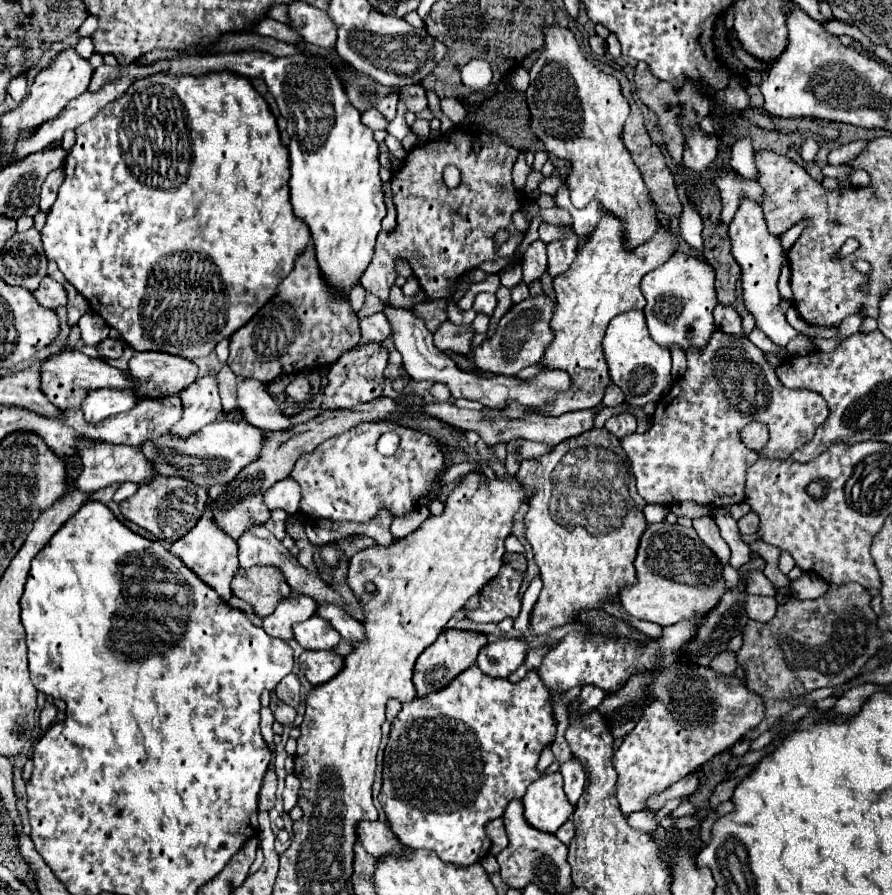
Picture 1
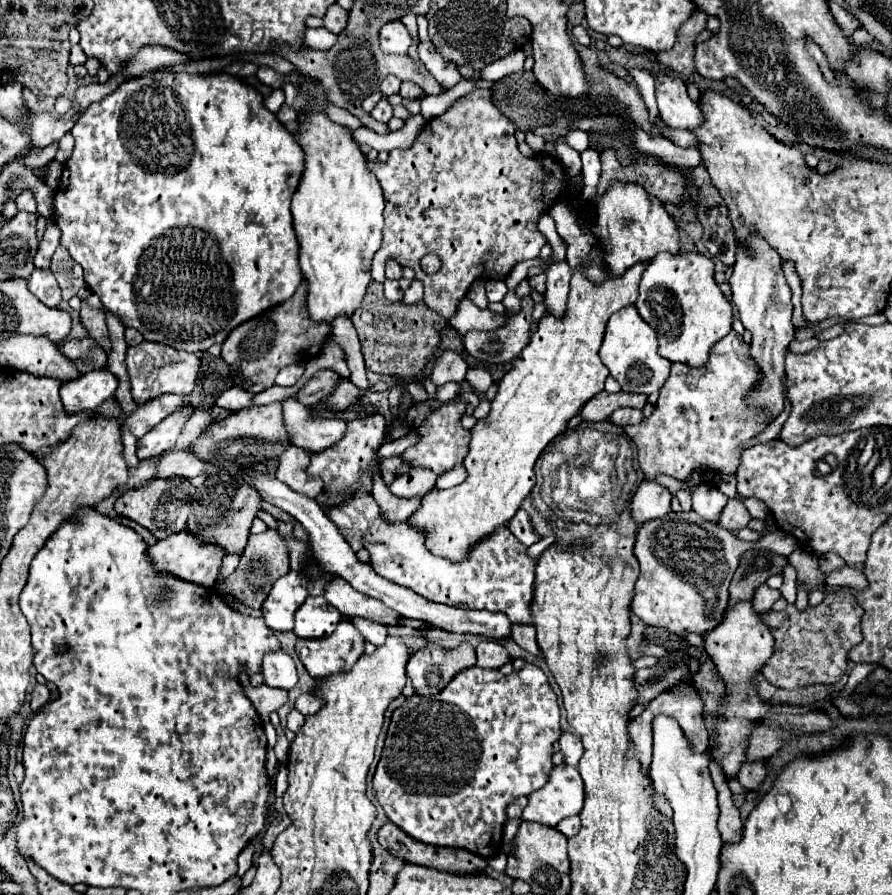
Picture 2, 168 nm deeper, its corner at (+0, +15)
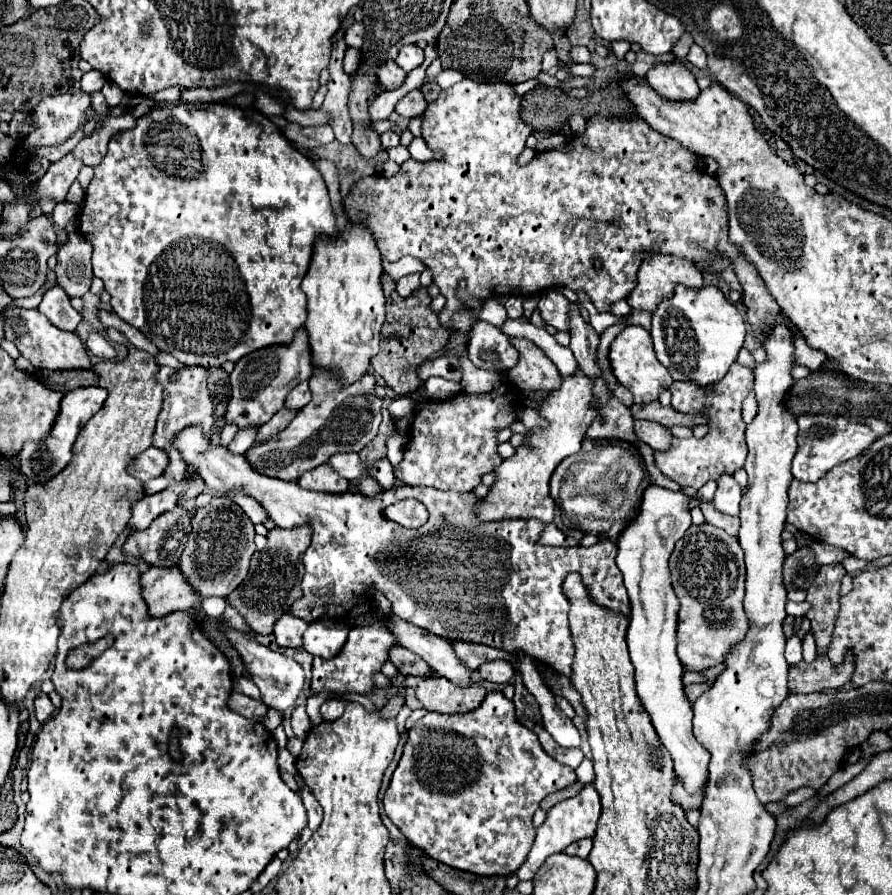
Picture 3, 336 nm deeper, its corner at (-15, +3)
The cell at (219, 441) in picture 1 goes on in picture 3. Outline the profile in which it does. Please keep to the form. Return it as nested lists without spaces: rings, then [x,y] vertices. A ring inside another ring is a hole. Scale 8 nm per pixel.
[[[313,371],[311,379],[309,379],[309,389],[311,389],[311,395],[313,395],[311,401],[295,415],[295,419],[275,439],[251,449],[245,455],[247,461],[259,473],[265,473],[269,477],[283,479],[283,481],[297,481],[303,473],[327,463],[329,457],[335,455],[335,453],[349,453],[349,451],[359,453],[365,445],[369,445],[375,439],[379,423],[381,423],[381,397],[375,395],[375,391],[373,391],[375,385],[377,385],[377,381],[369,373],[363,379],[355,381],[353,385],[341,387],[335,381],[331,381],[327,371]]]

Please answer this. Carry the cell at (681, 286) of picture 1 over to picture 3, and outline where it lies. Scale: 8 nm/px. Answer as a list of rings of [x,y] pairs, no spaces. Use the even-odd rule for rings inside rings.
[[[683,285],[675,287],[671,299],[661,301],[653,313],[651,337],[655,355],[669,369],[673,379],[695,381],[699,387],[713,385],[725,377],[731,363],[737,359],[745,339],[745,321],[729,299],[717,287],[703,287],[699,291]]]

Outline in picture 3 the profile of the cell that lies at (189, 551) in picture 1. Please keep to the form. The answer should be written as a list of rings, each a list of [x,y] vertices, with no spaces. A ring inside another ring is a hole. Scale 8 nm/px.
[[[151,567],[141,575],[139,583],[143,589],[143,601],[147,601],[147,611],[151,613],[151,617],[165,617],[173,611],[185,611],[201,601],[177,567]]]

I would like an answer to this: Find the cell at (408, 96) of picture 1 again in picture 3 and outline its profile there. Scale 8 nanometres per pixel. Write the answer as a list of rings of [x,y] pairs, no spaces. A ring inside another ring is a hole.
[[[413,89],[411,93],[407,93],[403,99],[399,99],[399,103],[395,105],[395,111],[401,115],[401,117],[419,117],[423,115],[427,109],[427,101],[423,97],[423,93],[419,89]]]

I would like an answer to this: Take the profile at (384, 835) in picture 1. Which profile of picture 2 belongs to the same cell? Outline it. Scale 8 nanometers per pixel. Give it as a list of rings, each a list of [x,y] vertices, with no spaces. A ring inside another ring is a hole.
[[[384,823],[378,831],[378,843],[388,849],[392,855],[440,869],[440,871],[452,871],[452,873],[474,873],[474,871],[484,871],[486,859],[478,857],[476,853],[470,853],[466,849],[448,849],[448,847],[436,847],[436,845],[426,845],[420,843],[412,837],[408,837],[402,829],[398,829],[394,823]]]

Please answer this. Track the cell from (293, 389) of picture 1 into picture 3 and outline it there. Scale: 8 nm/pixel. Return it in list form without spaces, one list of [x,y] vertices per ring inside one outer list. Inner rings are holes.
[[[307,381],[299,383],[297,387],[293,387],[285,399],[285,407],[291,409],[291,411],[299,411],[303,409],[307,403],[311,401],[311,391],[309,391],[309,385]]]

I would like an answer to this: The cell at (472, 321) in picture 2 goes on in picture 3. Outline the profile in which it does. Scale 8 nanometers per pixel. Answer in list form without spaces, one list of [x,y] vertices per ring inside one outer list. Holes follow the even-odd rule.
[[[511,339],[511,343],[519,351],[521,359],[521,365],[515,367],[515,379],[511,379],[513,385],[523,391],[559,389],[561,375],[555,363],[537,345],[527,339]]]

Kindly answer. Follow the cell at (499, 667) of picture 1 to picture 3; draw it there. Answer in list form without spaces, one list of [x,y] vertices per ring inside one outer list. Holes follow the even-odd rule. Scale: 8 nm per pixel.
[[[495,659],[495,661],[487,661],[479,665],[481,679],[491,683],[509,683],[513,679],[513,673],[515,673],[513,667],[503,659]]]

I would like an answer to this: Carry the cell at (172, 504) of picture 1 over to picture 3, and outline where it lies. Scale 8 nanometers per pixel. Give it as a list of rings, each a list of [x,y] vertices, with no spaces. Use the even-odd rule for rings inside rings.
[[[175,507],[159,515],[145,531],[131,533],[123,545],[123,553],[139,557],[153,567],[175,567],[187,545],[189,531],[189,513],[183,507]]]

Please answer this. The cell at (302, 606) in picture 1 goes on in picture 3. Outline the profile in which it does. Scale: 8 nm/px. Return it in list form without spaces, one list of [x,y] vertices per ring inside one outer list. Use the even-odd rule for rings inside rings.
[[[285,613],[277,623],[275,623],[275,639],[279,647],[291,647],[291,649],[299,649],[303,643],[303,631],[307,629],[307,623]]]

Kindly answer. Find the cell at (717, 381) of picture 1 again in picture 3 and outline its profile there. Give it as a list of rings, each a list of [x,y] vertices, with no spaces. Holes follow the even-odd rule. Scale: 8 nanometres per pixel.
[[[733,363],[729,373],[723,377],[723,381],[699,387],[691,381],[673,381],[671,383],[671,405],[681,413],[703,413],[709,417],[709,433],[703,439],[673,439],[673,445],[669,451],[661,453],[655,451],[655,465],[661,469],[663,475],[671,477],[679,485],[687,485],[693,489],[701,489],[711,479],[719,479],[725,471],[733,473],[735,469],[743,467],[747,457],[747,445],[745,445],[745,423],[741,419],[741,403],[749,395],[753,387],[753,373],[747,367],[741,367],[739,363]]]

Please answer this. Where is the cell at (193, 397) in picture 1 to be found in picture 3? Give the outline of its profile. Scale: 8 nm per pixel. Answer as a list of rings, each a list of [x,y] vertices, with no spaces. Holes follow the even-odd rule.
[[[149,447],[143,453],[139,453],[139,457],[135,457],[135,461],[127,467],[127,471],[133,473],[139,481],[149,481],[159,477],[165,467],[167,467],[167,453]]]

